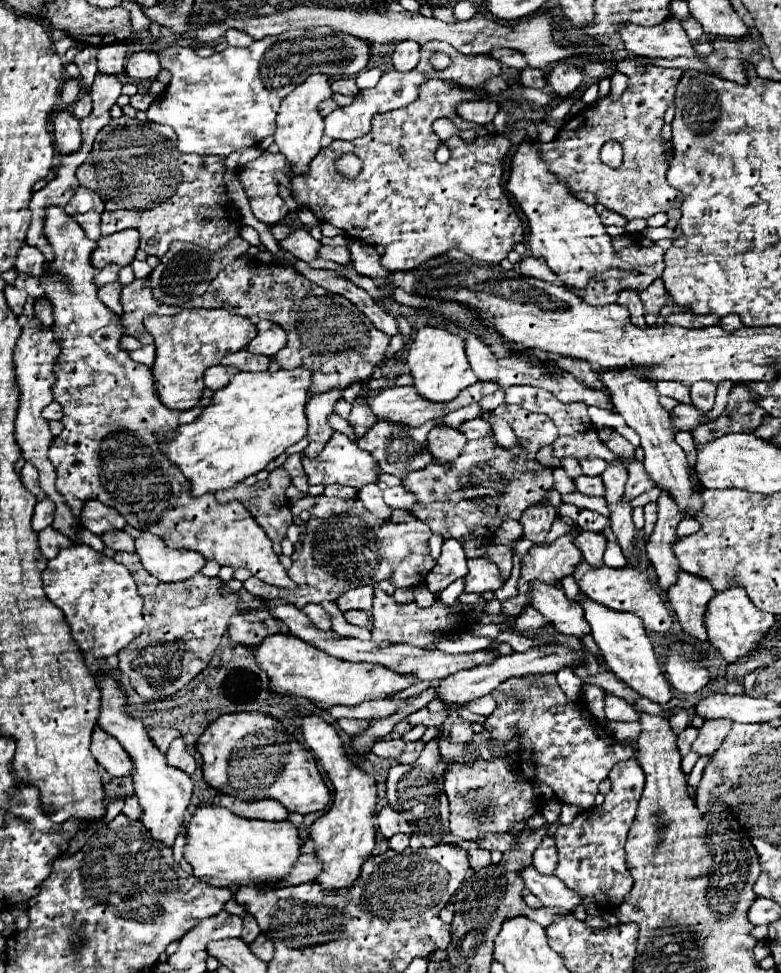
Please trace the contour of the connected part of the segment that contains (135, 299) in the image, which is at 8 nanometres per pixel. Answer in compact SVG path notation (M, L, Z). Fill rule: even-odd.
M148 278L144 280L134 280L132 284L122 288L120 302L124 306L122 314L122 326L128 336L134 336L142 344L152 344L152 336L144 328L144 318L152 314L174 314L168 306L160 306L150 292L150 282Z

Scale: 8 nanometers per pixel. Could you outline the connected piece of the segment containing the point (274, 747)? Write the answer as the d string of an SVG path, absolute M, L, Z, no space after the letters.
M224 714L212 722L196 742L202 754L204 780L240 800L278 800L288 812L310 814L324 810L330 800L330 790L318 772L312 754L296 742L286 728L268 714Z

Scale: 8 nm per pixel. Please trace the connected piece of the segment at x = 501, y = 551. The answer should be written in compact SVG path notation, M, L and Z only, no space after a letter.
M498 544L498 546L492 546L492 548L486 552L486 556L492 558L492 562L498 564L500 574L502 574L502 578L506 580L506 578L510 576L510 570L512 570L512 556L514 556L514 554L512 554L512 548Z

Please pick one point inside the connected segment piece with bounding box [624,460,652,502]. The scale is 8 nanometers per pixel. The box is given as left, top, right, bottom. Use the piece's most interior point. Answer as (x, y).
(638, 482)

